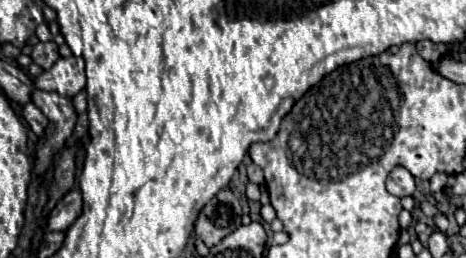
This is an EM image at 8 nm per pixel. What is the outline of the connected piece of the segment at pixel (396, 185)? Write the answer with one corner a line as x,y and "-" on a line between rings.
396,167
396,169
392,169
390,175
388,175
386,189
388,189
392,195
400,197
400,199
402,199
402,197
408,197
408,195
412,195
414,189
416,189
416,185
414,185
414,177
410,175
408,169
404,169
404,167

